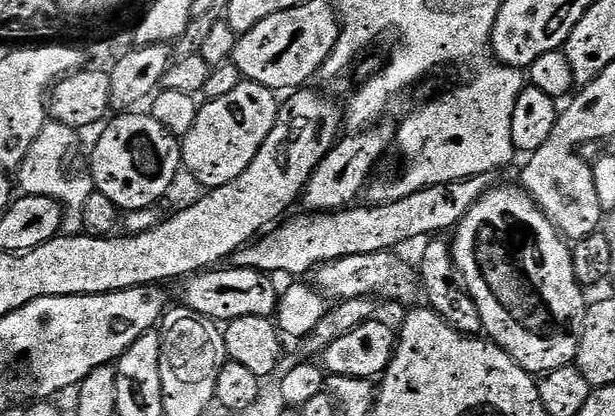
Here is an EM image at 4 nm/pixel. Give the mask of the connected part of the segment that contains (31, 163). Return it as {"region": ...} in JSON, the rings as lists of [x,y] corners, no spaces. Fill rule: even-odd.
{"region":[[[55,120],[47,121],[34,144],[30,146],[26,159],[20,165],[16,174],[17,185],[26,196],[40,195],[47,198],[57,199],[65,207],[65,218],[63,231],[70,236],[79,235],[84,228],[84,208],[85,204],[95,192],[95,186],[89,175],[78,176],[76,178],[66,178],[62,171],[64,160],[71,150],[78,144],[79,131],[72,126],[63,125]]]}

